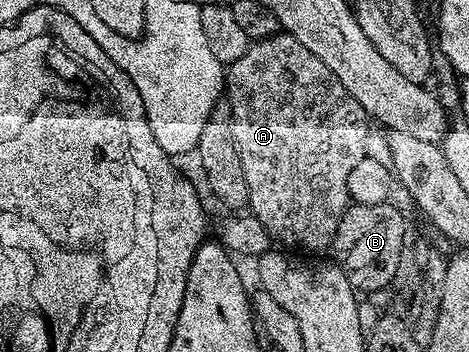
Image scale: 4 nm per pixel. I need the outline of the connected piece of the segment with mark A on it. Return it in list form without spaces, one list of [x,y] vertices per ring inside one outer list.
[[[277,33],[265,39],[249,42],[246,53],[242,53],[242,57],[238,57],[238,61],[227,64],[226,98],[232,110],[234,141],[238,153],[242,157],[242,173],[246,173],[248,207],[251,214],[256,215],[258,221],[262,221],[262,225],[275,242],[277,239],[278,242],[285,243],[285,245],[280,244],[285,248],[301,247],[304,250],[301,252],[304,253],[320,253],[323,247],[324,250],[331,248],[332,238],[338,229],[338,221],[342,221],[342,213],[346,213],[346,209],[350,206],[348,194],[350,173],[354,173],[354,165],[358,165],[358,161],[362,161],[369,154],[368,126],[370,126],[370,120],[368,114],[362,109],[362,105],[358,105],[358,101],[354,101],[354,97],[350,97],[350,93],[346,93],[346,89],[342,89],[342,81],[338,81],[338,77],[334,77],[334,73],[330,73],[330,69],[326,69],[326,65],[322,65],[322,61],[318,61],[318,57],[314,57],[314,53],[310,53],[310,49],[306,49],[306,45],[302,45],[302,41],[298,41],[293,35],[287,33]]]

